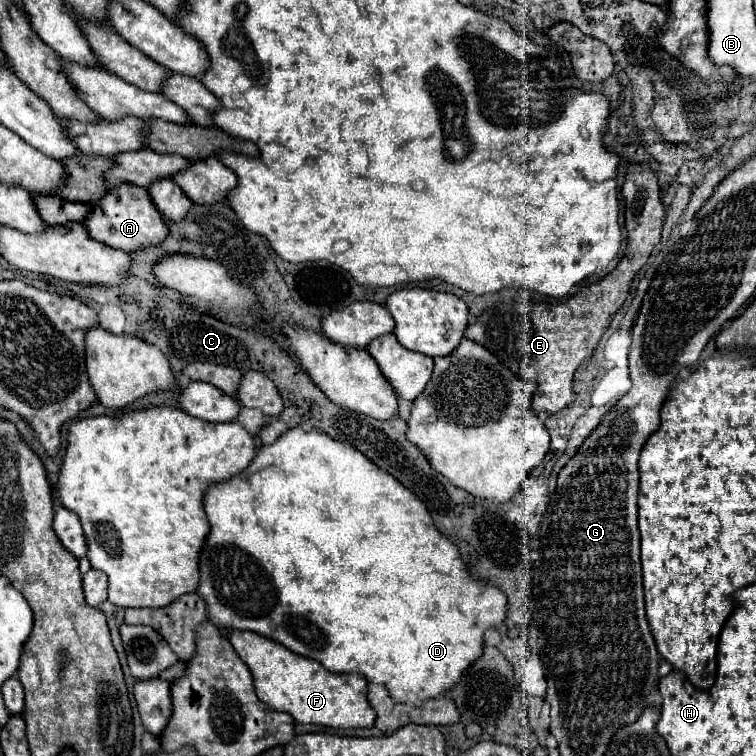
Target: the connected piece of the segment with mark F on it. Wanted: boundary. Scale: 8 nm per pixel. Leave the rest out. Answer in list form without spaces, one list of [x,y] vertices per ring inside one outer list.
[[[246,630],[230,632],[236,654],[254,676],[258,698],[272,710],[290,714],[300,724],[320,724],[334,728],[370,728],[376,712],[366,698],[366,678],[360,674],[332,674],[320,662],[290,652],[288,648]]]

